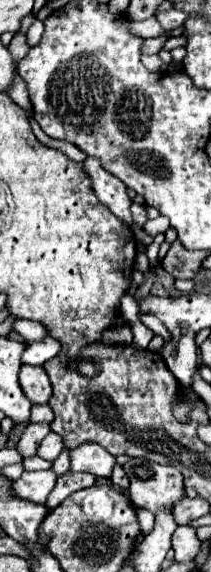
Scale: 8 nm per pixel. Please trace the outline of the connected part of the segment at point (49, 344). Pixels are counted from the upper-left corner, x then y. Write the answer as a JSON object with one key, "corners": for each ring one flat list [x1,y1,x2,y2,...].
{"corners":[[46,337,46,339,42,339,42,341,28,343,28,349,26,349,24,355,22,355,22,363,42,365,44,361,52,359,54,355,58,355,60,349,62,349,62,345,60,345,60,341,54,339,54,337]]}

